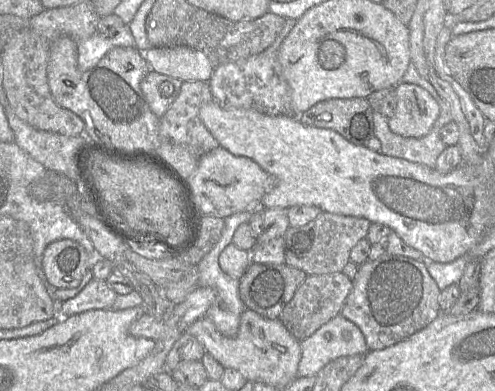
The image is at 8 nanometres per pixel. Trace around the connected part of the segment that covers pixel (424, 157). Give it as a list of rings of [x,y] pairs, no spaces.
[[[412,62],[409,65],[408,69],[406,70],[401,82],[416,84],[427,90],[432,95],[432,97],[439,103],[440,115],[436,120],[436,122],[434,123],[431,131],[427,135],[421,138],[414,138],[414,137],[403,137],[393,133],[389,128],[388,124],[389,118],[373,110],[372,118],[374,125],[374,136],[378,138],[379,141],[381,142],[380,153],[387,156],[401,158],[408,160],[410,162],[422,164],[430,168],[434,168],[437,158],[447,147],[441,140],[440,131],[445,125],[447,125],[452,121],[450,108],[448,104],[438,95],[434,86],[431,84],[428,78],[425,78],[418,73],[417,69],[412,64]]]

